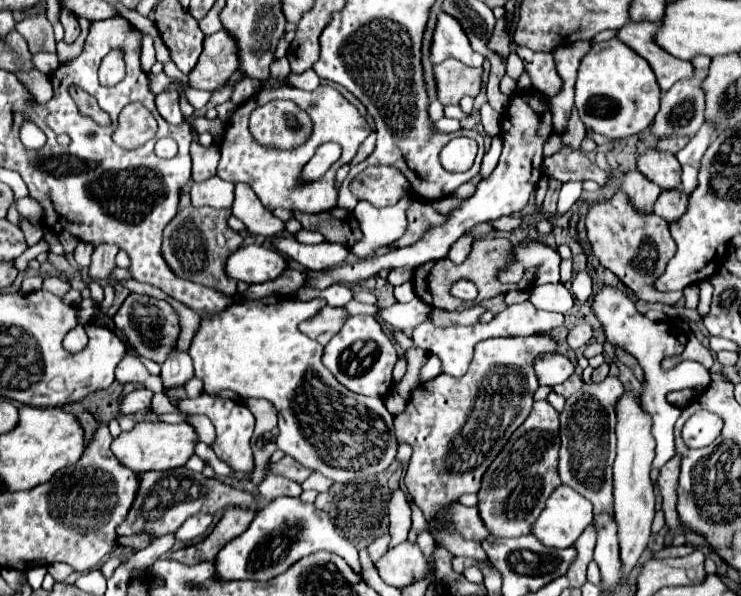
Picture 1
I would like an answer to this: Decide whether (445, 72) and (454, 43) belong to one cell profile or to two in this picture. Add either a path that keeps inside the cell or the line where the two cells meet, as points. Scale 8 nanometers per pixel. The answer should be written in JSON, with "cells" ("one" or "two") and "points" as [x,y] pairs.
{"cells":"two","points":[[434,66],[443,63],[446,59],[454,58],[458,61],[461,61],[462,63],[465,63],[466,65],[469,65],[470,67],[482,68]]}

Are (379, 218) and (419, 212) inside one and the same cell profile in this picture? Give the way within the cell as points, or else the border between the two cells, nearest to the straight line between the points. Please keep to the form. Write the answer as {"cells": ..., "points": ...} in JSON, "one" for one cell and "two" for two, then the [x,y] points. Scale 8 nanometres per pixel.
{"cells":"two","points":[[386,249],[390,243],[400,239],[406,232],[406,211],[408,207],[411,207],[415,198]]}

